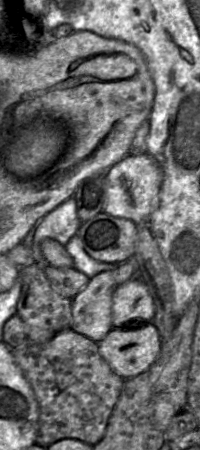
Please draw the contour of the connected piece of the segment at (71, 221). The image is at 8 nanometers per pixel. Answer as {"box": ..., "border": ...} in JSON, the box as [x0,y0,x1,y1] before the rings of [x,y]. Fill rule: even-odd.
{"box":[31,197,81,265],"border":[[[71,197],[46,214],[35,225],[35,234],[31,247],[33,259],[37,263],[45,265],[40,250],[41,242],[50,238],[65,246],[77,234],[81,224],[77,216],[76,201]]]}

